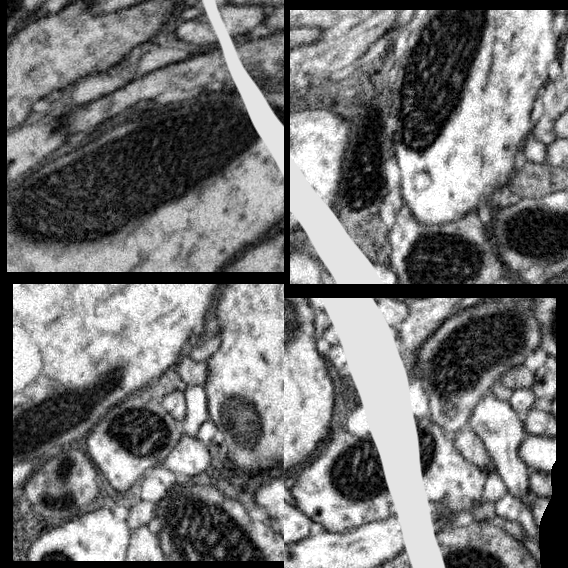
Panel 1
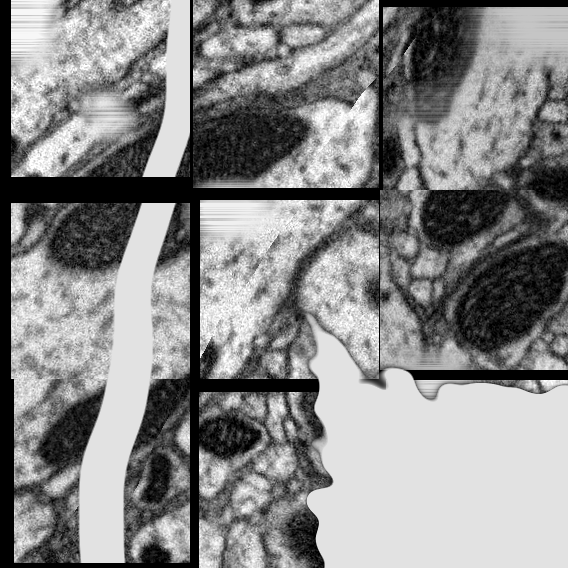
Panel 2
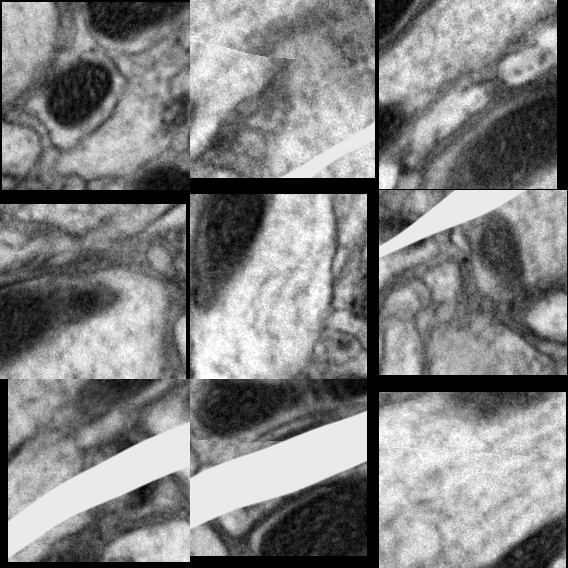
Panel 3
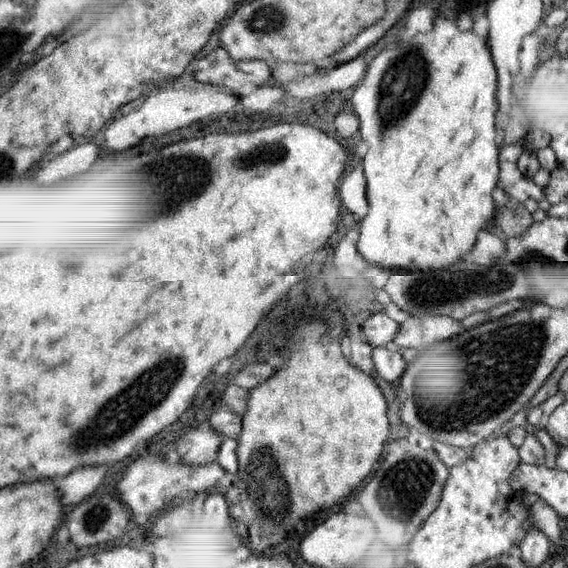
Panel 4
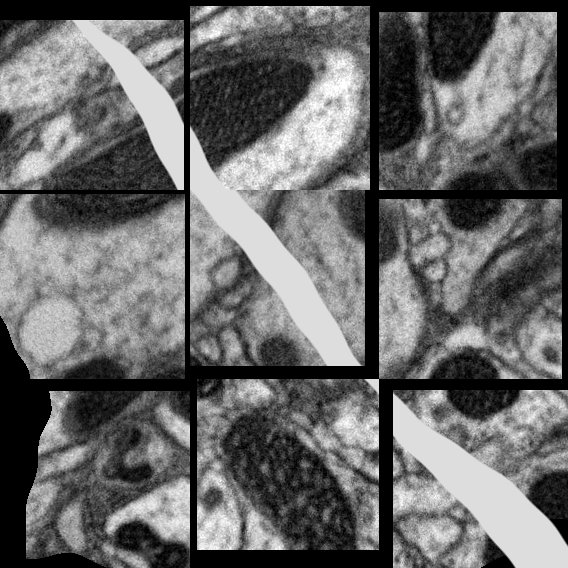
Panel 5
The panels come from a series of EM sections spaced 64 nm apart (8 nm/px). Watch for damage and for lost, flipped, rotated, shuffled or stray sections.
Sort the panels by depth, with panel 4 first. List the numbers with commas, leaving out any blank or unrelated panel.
4, 3, 2, 1, 5

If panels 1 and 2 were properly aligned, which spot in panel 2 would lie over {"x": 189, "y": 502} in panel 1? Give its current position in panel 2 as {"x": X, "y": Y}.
{"x": 280, "y": 500}

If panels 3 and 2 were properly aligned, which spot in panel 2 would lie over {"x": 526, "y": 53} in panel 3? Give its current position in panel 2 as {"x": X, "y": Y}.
{"x": 151, "y": 82}

